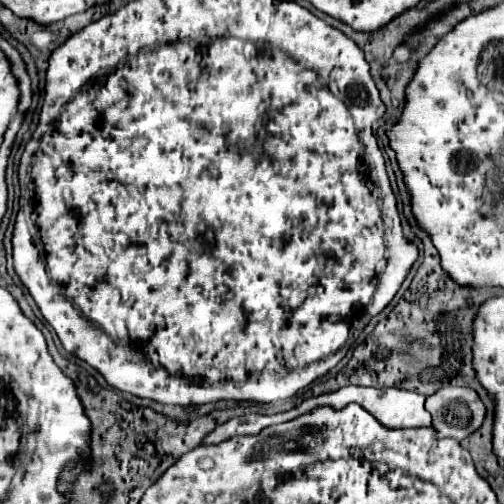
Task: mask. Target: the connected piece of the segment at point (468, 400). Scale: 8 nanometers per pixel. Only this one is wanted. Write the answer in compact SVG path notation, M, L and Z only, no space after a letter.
M444 387L426 399L436 437L466 439L478 431L486 417L486 405L470 387Z

